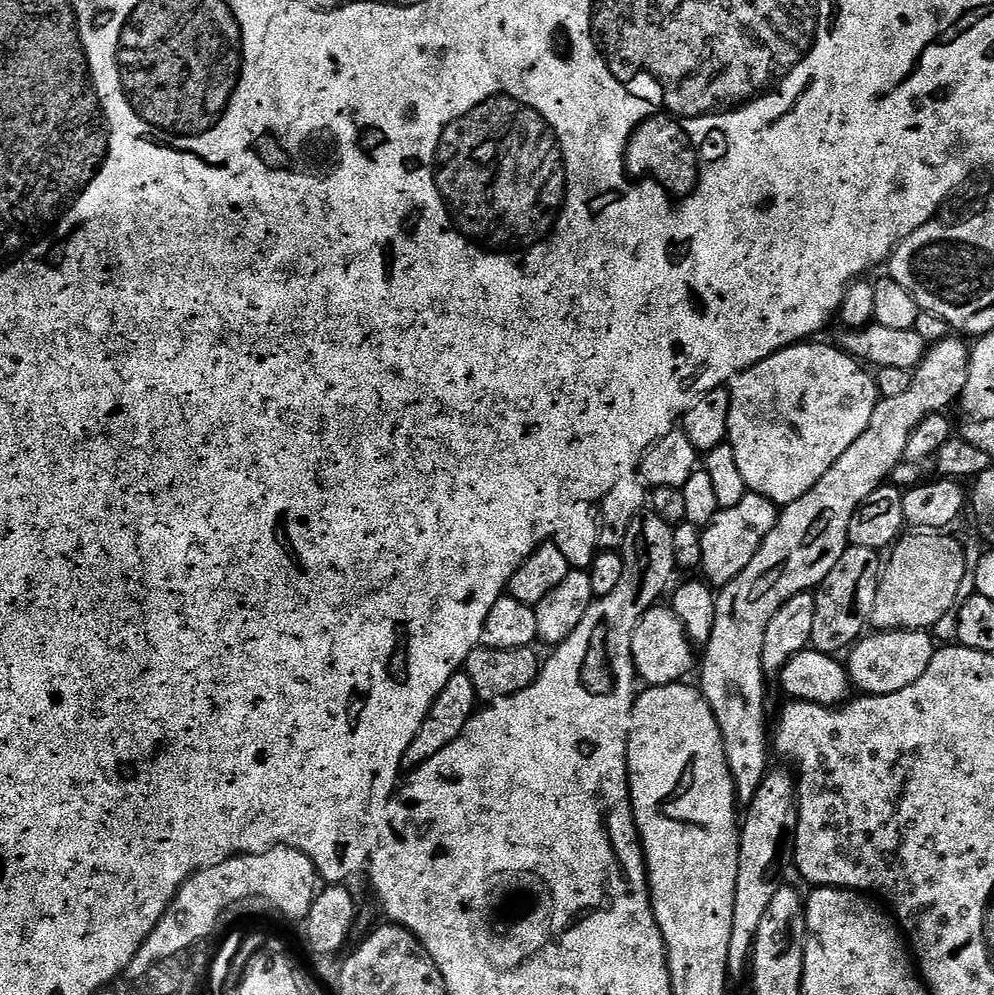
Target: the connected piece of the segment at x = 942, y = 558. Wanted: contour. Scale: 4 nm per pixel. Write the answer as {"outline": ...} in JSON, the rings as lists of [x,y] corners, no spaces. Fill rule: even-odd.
{"outline":[[[916,530],[911,534],[901,535],[891,549],[890,555],[887,557],[886,563],[883,565],[880,573],[880,585],[878,586],[878,598],[874,598],[874,614],[872,615],[871,627],[876,630],[885,632],[918,632],[921,630],[935,629],[936,624],[944,617],[947,612],[953,611],[958,604],[958,590],[962,587],[962,578],[966,574],[966,554],[964,553],[964,544],[956,541],[954,537],[948,536],[952,534],[929,534],[924,530]]]}

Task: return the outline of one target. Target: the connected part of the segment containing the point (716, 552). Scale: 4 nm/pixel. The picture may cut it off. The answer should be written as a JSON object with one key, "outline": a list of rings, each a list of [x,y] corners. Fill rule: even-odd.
{"outline":[[[747,495],[738,502],[738,506],[722,508],[716,513],[708,526],[701,531],[702,538],[702,576],[709,585],[723,586],[729,584],[746,566],[750,566],[754,554],[758,554],[758,546],[774,530],[778,515],[777,505],[771,504],[761,496]]]}

